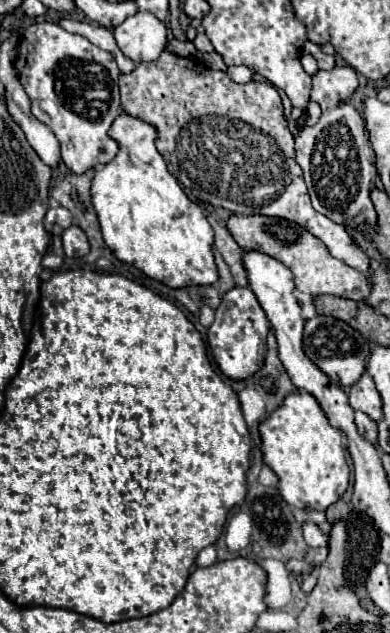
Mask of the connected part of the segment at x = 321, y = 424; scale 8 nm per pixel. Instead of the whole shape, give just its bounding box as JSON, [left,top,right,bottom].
[259,392,349,512]

